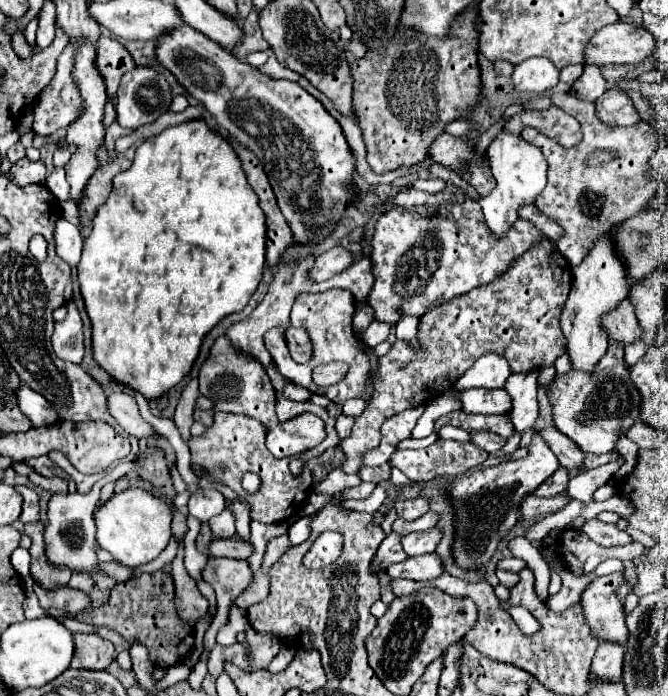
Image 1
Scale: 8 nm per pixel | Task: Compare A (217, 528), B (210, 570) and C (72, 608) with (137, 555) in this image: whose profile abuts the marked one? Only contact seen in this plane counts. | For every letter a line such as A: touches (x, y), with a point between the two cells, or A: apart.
A: apart
B: apart
C: apart

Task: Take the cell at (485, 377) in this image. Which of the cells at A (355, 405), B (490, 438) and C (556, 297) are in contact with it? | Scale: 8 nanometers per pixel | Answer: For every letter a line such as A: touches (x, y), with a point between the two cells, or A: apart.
A: apart
B: apart
C: touches (482, 355)

